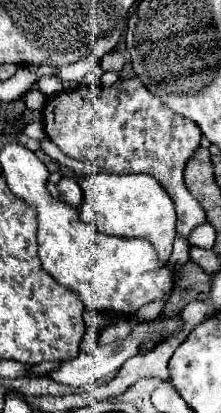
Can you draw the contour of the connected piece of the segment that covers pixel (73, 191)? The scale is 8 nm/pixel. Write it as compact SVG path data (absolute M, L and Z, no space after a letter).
M61 178L57 182L57 190L59 190L59 200L65 202L71 208L79 208L83 202L83 194L81 188L77 186L77 182L73 178Z

